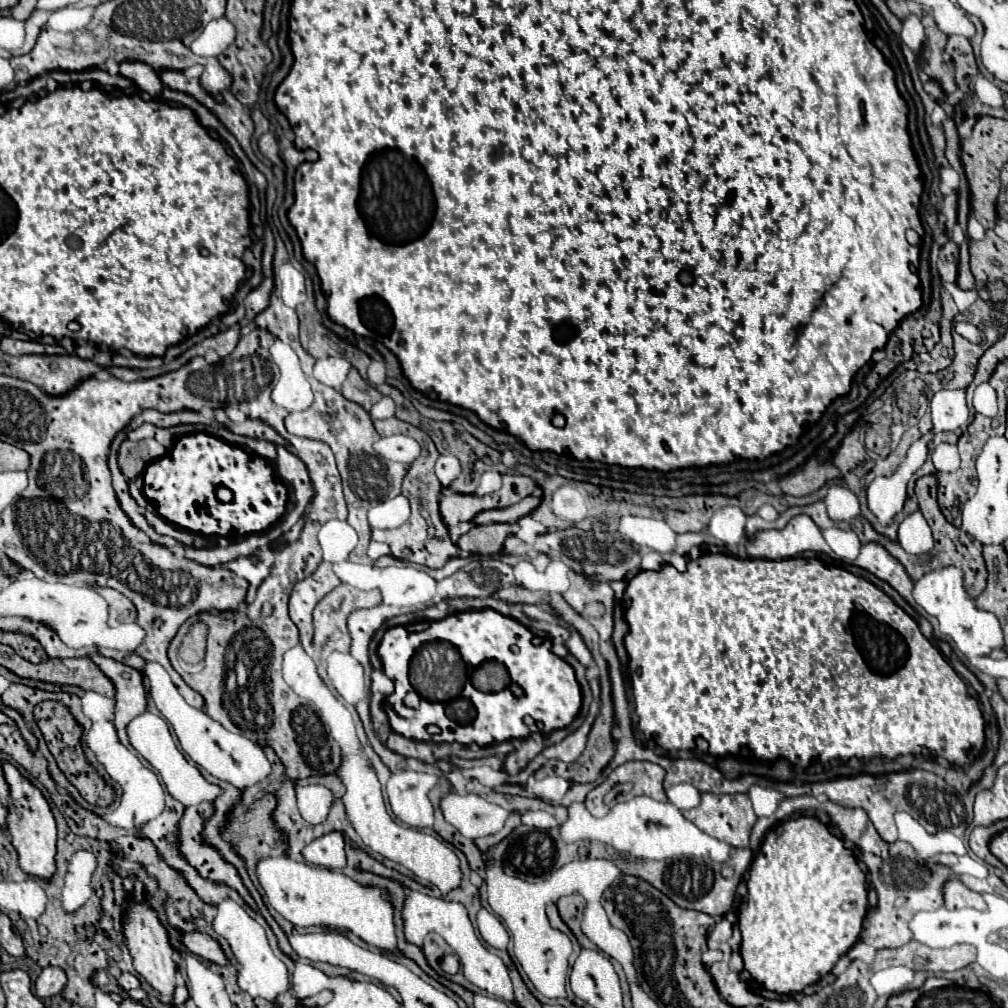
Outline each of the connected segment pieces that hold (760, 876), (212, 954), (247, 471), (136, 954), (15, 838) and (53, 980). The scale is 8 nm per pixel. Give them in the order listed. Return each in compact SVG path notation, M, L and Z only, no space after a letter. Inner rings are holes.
M816 818L786 820L774 826L754 856L746 888L746 896L738 908L738 928L742 934L740 956L750 978L770 992L798 994L806 986L816 984L854 946L862 932L868 908L866 876L852 852L844 848L844 842L832 836Z
M184 932L180 936L182 944L188 948L188 952L208 960L208 962L214 962L214 964L228 964L228 958L224 956L220 944L208 936L208 934L202 934L202 932Z
M202 432L182 436L162 460L154 460L144 472L142 492L164 520L202 536L266 532L278 522L288 500L288 490L268 460ZM218 486L234 492L230 504L216 498Z
M128 900L126 904L126 914L124 914L124 938L126 938L126 946L132 954L132 962L134 962L134 970L154 988L154 992L158 994L160 1002L164 1004L172 1004L172 994L174 994L174 976L176 976L176 964L172 960L172 946L168 942L168 932L164 930L164 926L160 924L156 912L146 904L134 904L132 900Z
M4 762L4 776L10 784L10 812L8 812L8 830L12 836L12 844L18 852L18 866L22 872L36 876L44 882L50 882L56 872L56 822L50 812L48 802L40 794L36 786L32 786L28 780L22 778L16 766L10 762Z
M48 966L36 978L34 992L36 992L38 998L52 998L52 996L56 996L56 994L62 992L64 984L66 984L66 974L62 972L62 968Z

